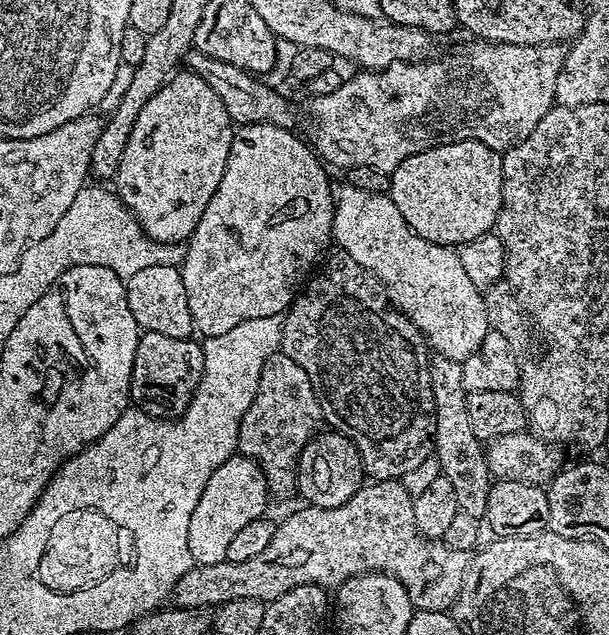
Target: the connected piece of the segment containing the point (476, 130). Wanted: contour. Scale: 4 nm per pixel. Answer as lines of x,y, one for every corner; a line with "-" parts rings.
485,41
470,42
472,43
464,43
461,47
456,47
453,51
438,56
437,59
428,57
423,61
401,61
379,69
357,70
355,72
357,75
353,79
351,77
345,78
344,84
338,89
334,89
334,93
315,96
311,100
312,104
308,107
308,115
312,118
312,139
310,138
310,143
316,154
320,156
325,164
333,165
332,163
337,163
341,169
369,167
370,169
391,173
398,169
398,165
402,165
402,161
406,161
406,157
410,157
414,153
422,153
426,149
437,147
443,143
473,139
490,149
503,153
516,143
521,143
526,137
530,137
530,133
534,131
534,125
538,125
538,121
542,121
542,117
546,117
546,113
551,111
556,103
558,73
562,73
562,65
566,54
565,48
560,43
540,44
531,47
530,45

